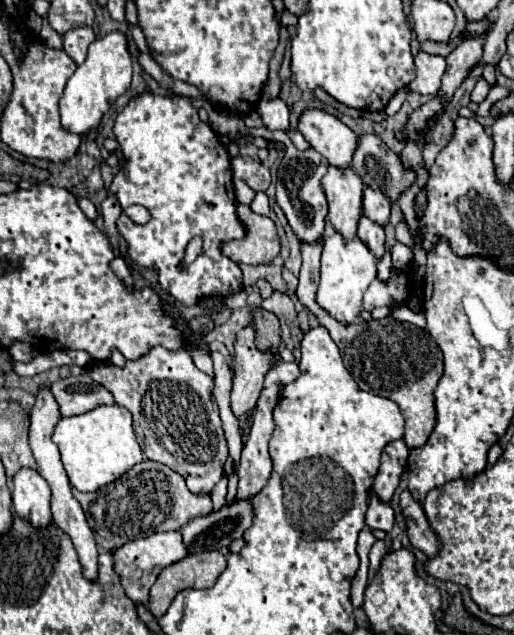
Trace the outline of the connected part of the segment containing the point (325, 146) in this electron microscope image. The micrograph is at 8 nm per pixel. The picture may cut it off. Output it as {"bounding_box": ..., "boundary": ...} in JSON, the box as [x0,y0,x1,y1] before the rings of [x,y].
{"bounding_box":[299,110,359,170],"boundary":[[[305,110],[299,118],[299,132],[331,166],[339,170],[351,168],[351,158],[359,138],[339,118],[323,110]]]}

